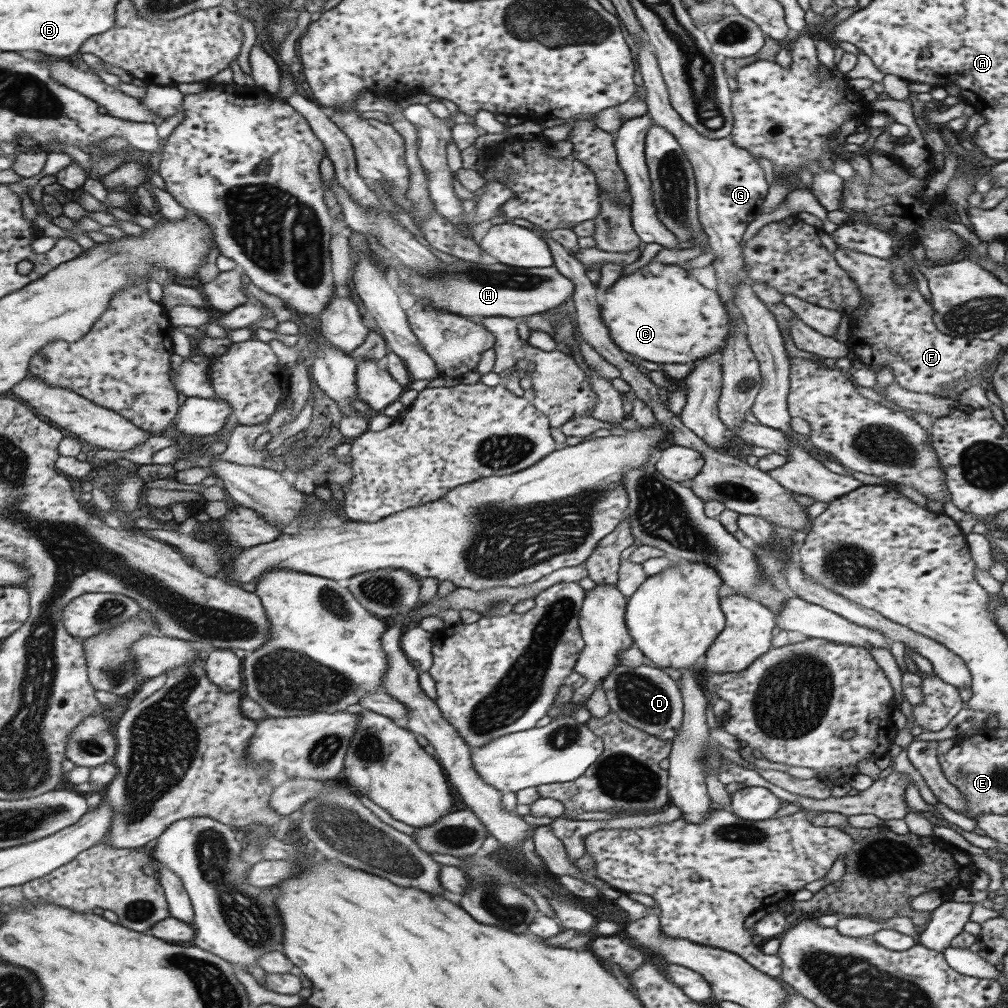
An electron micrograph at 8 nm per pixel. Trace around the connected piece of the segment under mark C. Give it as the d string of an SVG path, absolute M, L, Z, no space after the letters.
M651 259L647 264L644 264L642 268L637 269L629 276L623 275L619 277L610 287L601 290L595 287L594 297L600 306L600 319L607 330L609 331L609 336L611 340L622 350L640 358L641 360L648 360L649 362L658 362L663 364L691 364L691 362L696 362L700 358L708 358L712 362L720 364L722 356L722 348L726 343L726 335L730 333L730 318L728 312L725 310L723 301L720 296L713 290L703 287L701 284L697 283L697 280L690 275L687 271L681 268L681 265L677 264L661 264L660 262L655 262Z

